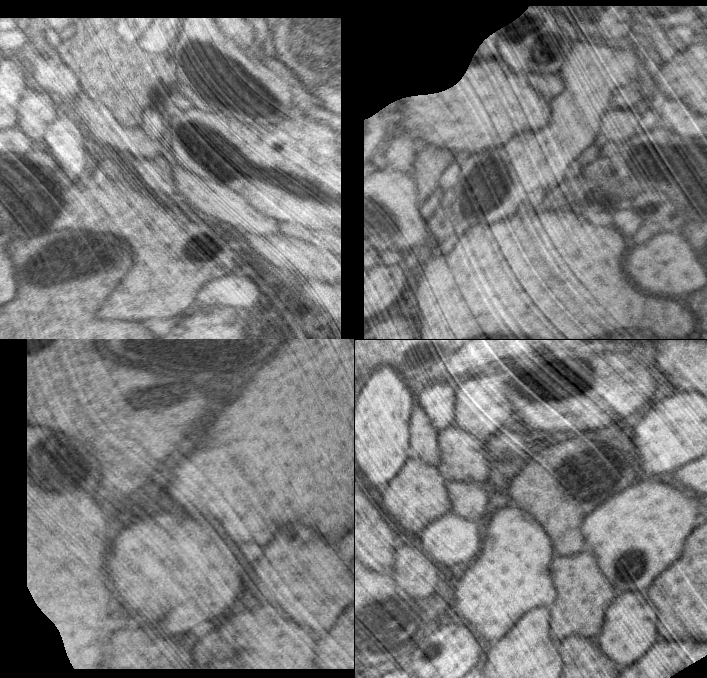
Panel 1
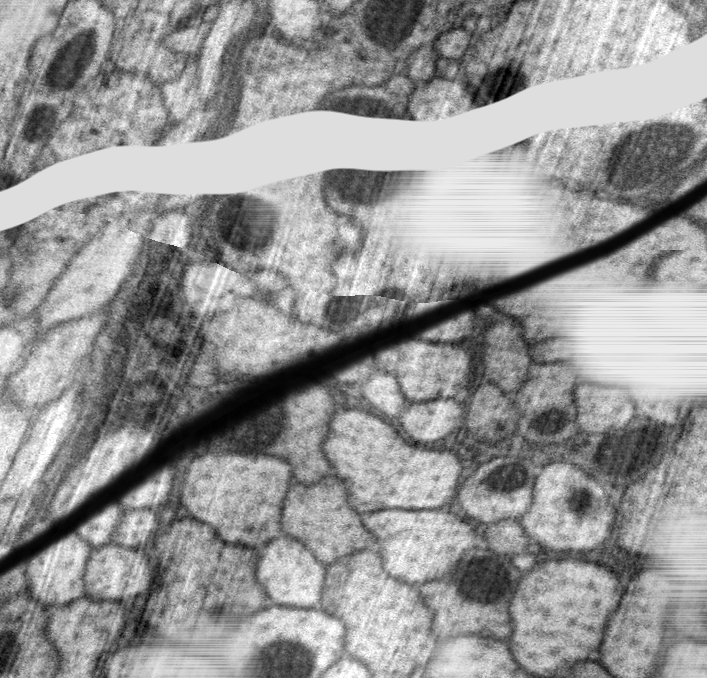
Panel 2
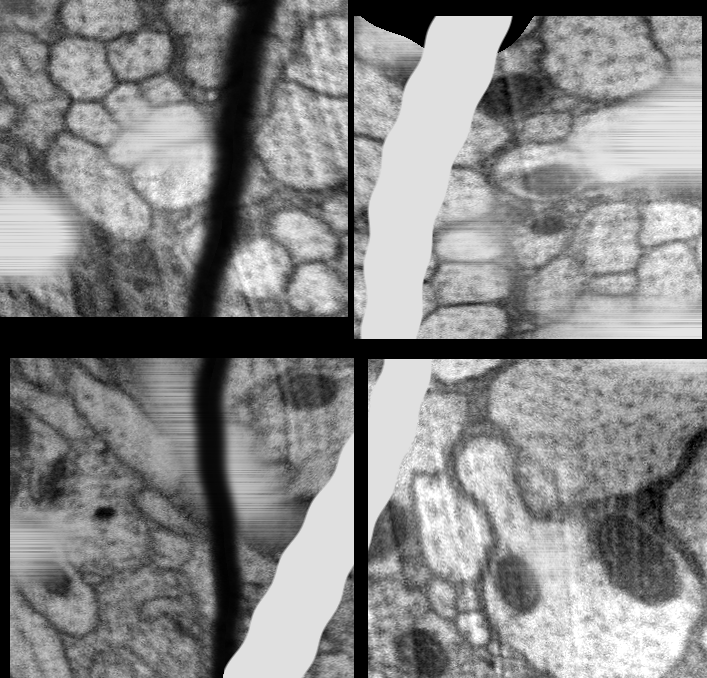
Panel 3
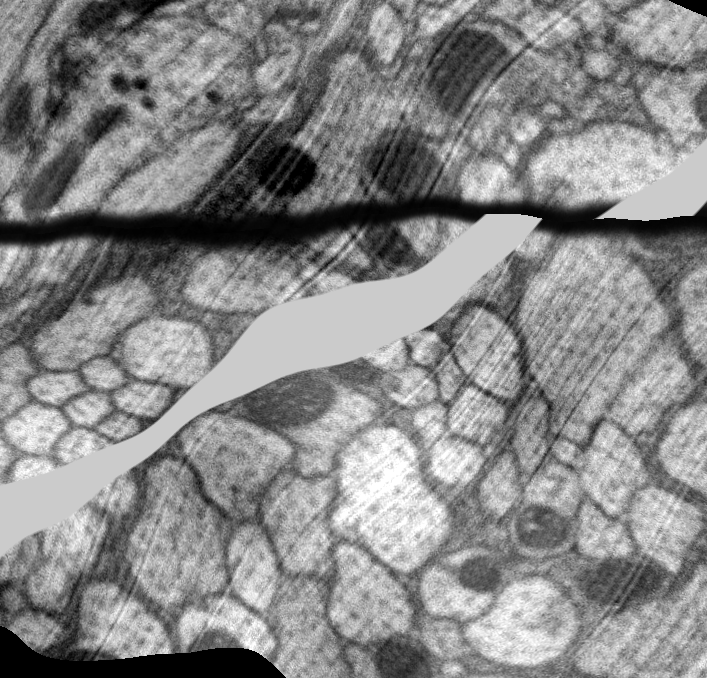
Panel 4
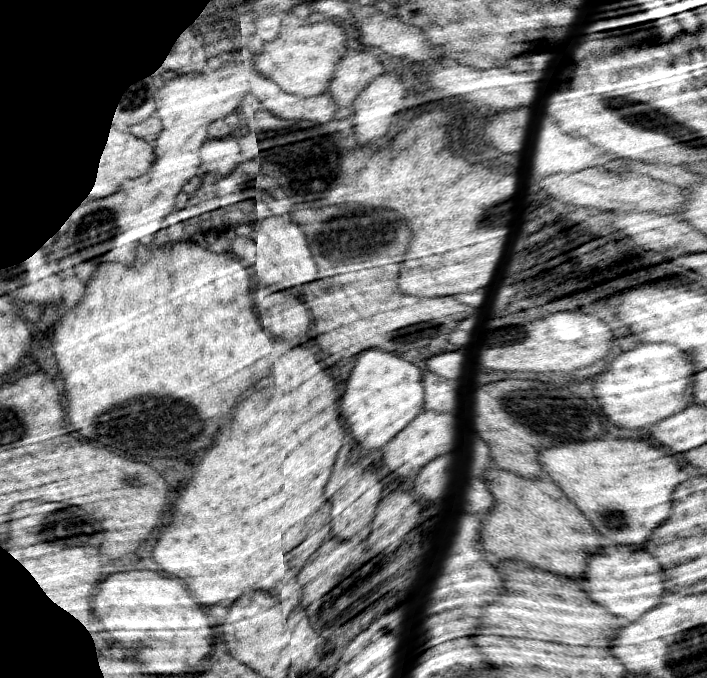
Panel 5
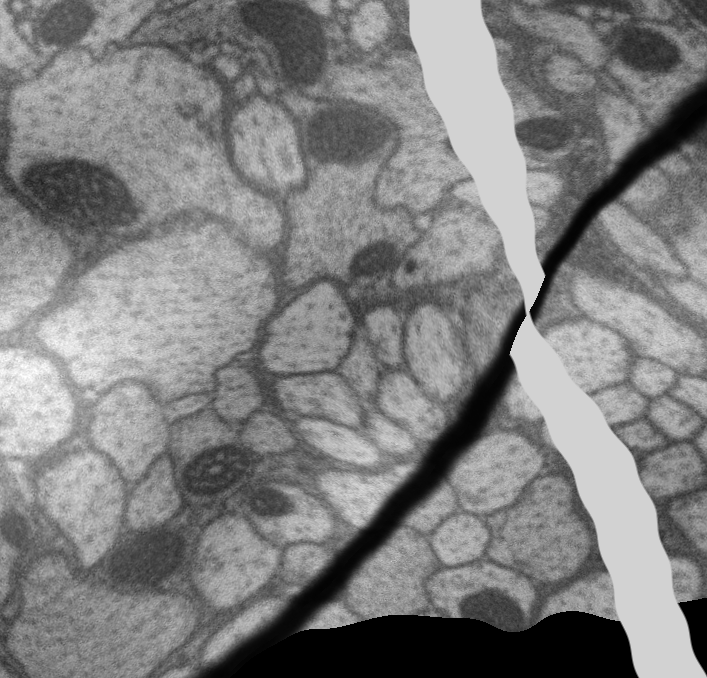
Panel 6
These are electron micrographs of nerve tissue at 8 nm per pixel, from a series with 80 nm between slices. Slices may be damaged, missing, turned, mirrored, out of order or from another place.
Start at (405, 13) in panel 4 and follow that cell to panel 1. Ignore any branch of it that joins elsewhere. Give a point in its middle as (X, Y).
(36, 109)

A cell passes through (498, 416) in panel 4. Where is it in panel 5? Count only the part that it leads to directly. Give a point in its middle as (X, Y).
(434, 433)

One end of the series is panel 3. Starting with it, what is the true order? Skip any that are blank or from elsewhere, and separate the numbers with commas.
3, 2, 4, 6, 5, 1

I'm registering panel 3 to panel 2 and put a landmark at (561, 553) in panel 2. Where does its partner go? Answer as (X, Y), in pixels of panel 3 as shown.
(613, 106)

